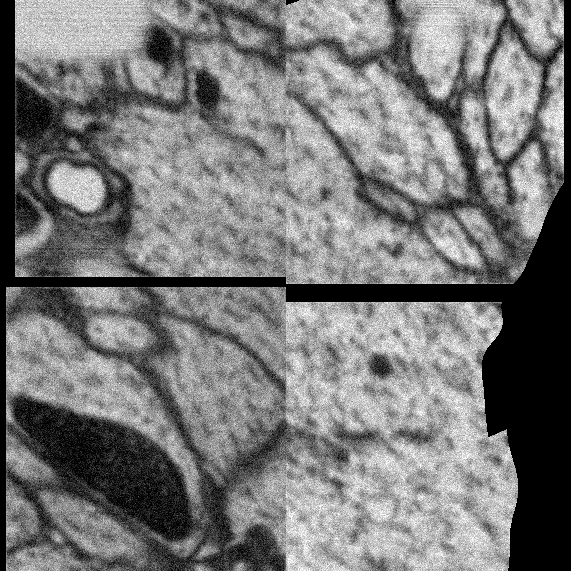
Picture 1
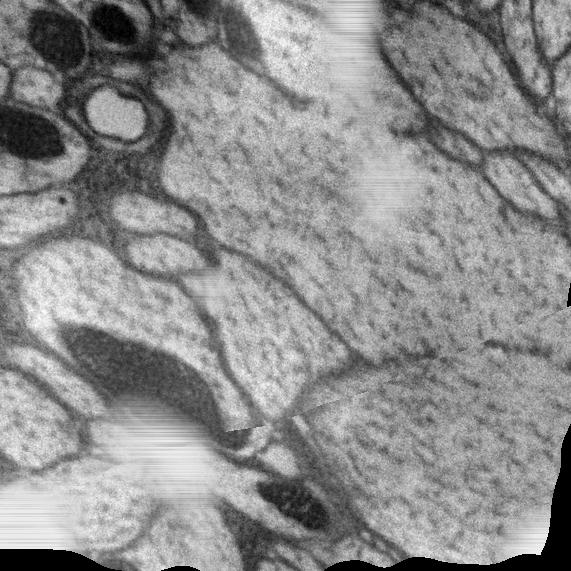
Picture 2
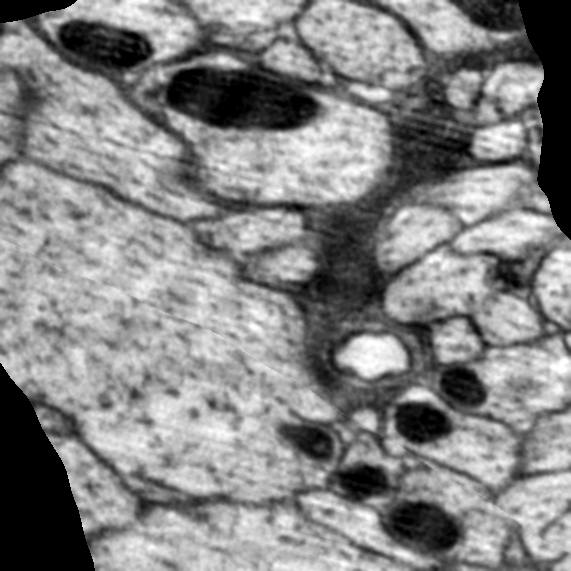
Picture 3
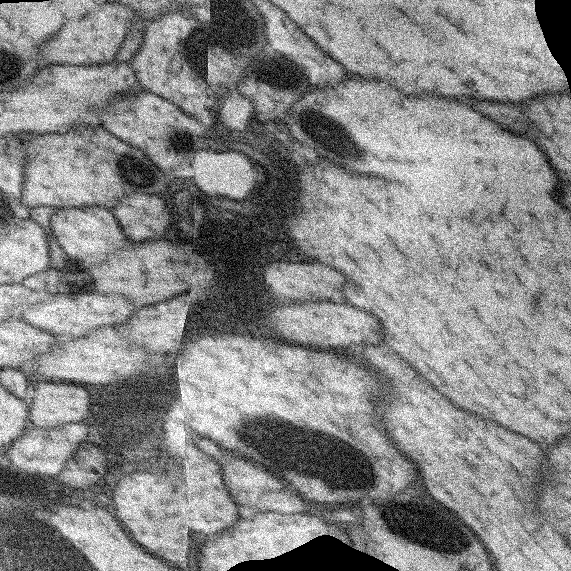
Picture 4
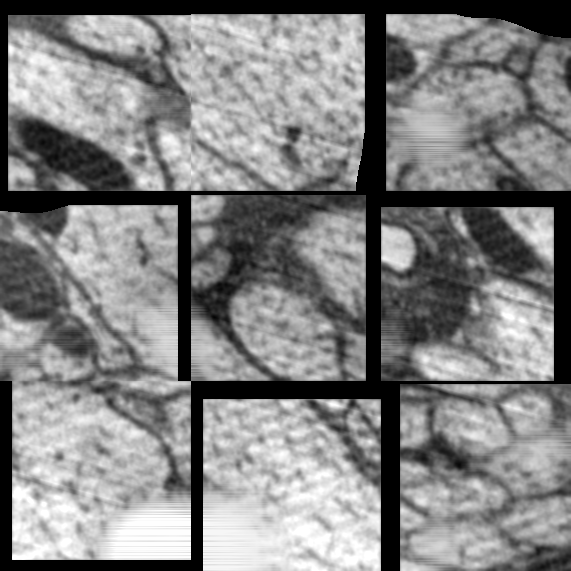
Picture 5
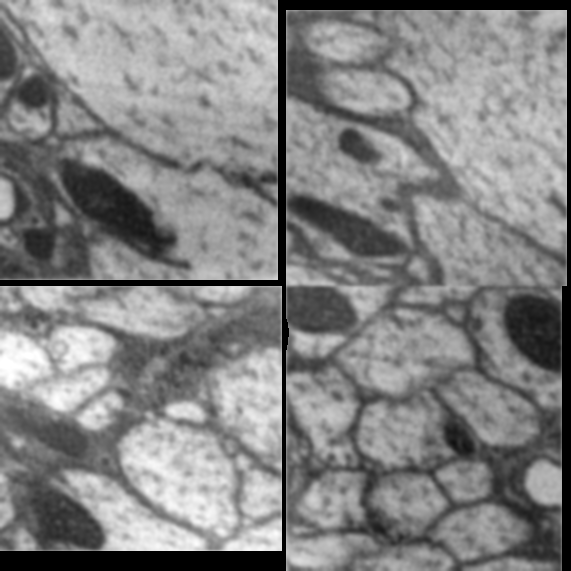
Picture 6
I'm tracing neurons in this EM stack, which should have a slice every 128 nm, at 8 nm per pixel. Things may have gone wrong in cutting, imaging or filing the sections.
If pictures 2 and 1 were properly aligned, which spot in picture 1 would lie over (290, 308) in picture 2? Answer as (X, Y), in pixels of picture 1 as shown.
(265, 394)

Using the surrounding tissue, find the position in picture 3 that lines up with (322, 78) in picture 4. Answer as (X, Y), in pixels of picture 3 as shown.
(300, 483)

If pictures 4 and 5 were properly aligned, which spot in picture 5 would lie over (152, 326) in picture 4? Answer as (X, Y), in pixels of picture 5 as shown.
(500, 514)

